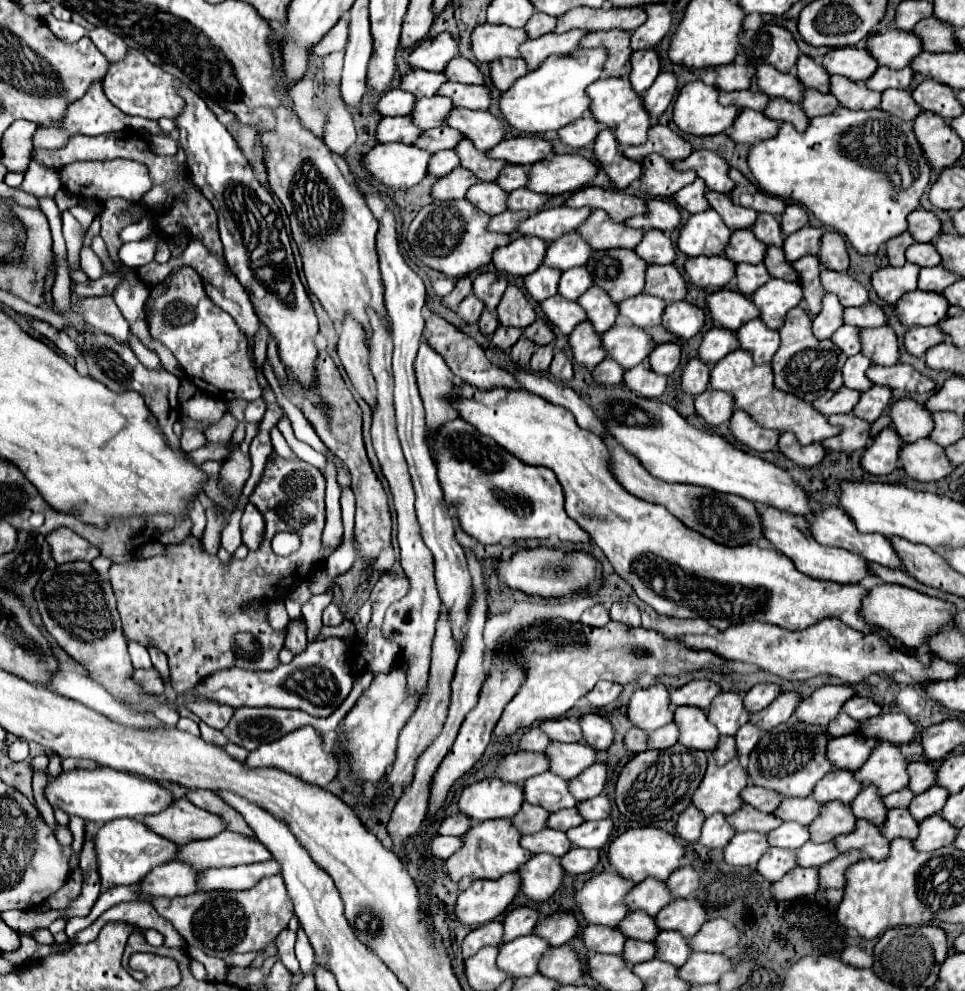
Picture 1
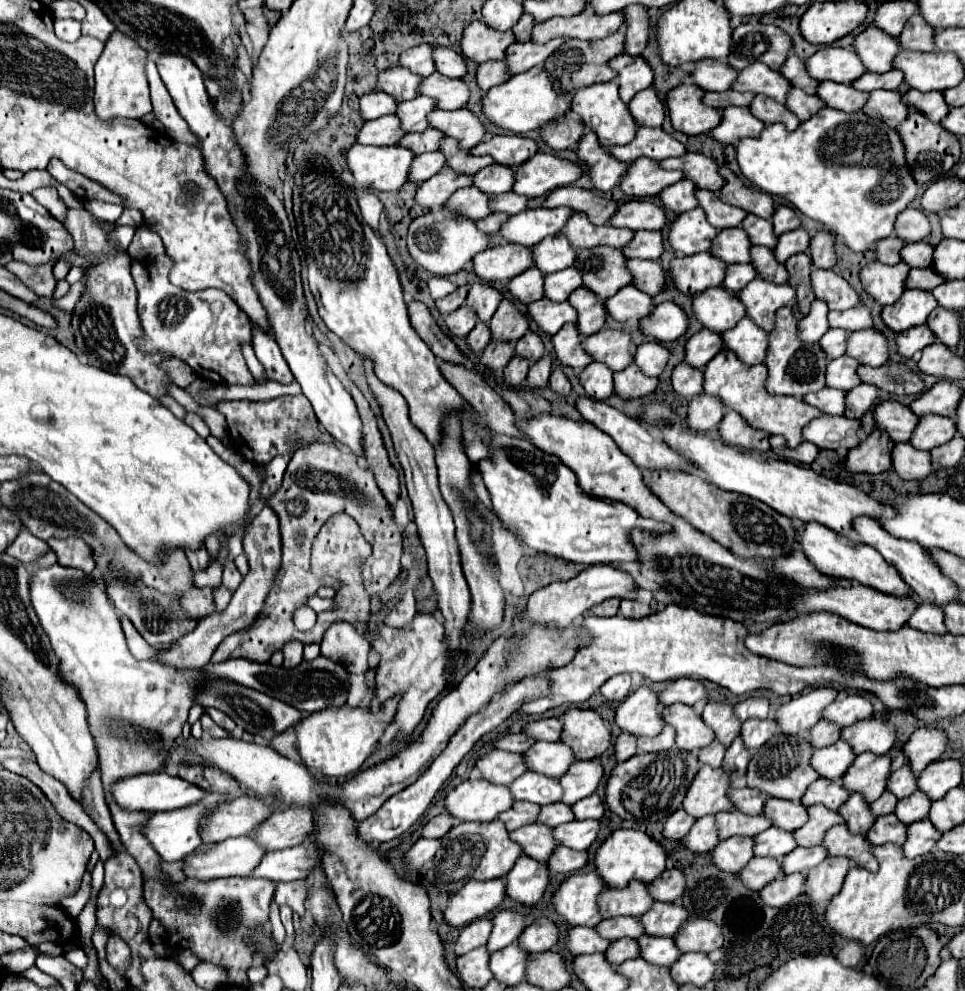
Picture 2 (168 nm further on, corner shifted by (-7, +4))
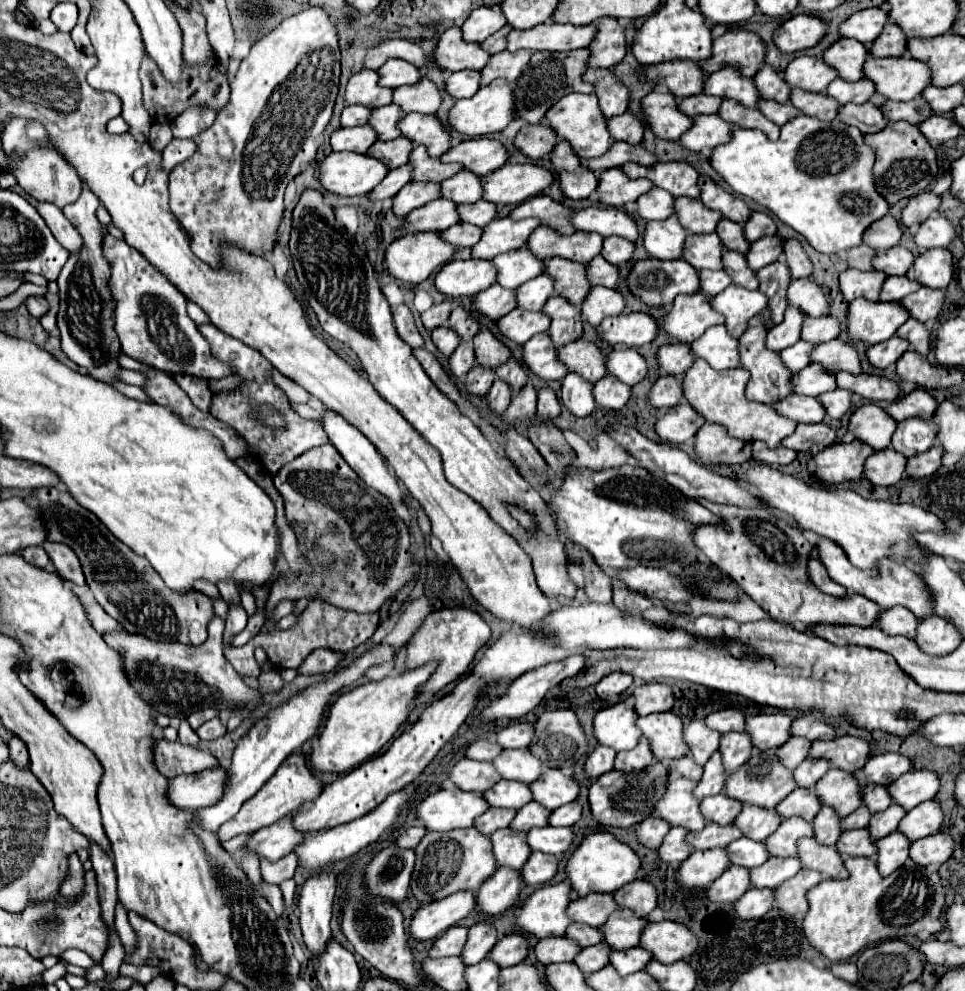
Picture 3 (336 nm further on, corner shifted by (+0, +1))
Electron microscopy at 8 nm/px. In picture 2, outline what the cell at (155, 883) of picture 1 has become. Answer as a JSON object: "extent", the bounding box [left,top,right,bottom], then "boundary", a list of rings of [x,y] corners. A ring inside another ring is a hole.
{"extent":[184,836,264,882],"boundary":[[[248,836],[228,838],[202,854],[188,856],[184,860],[184,874],[186,878],[202,882],[228,876],[248,876],[248,872],[260,862],[260,856],[264,856],[264,852],[260,852]]]}

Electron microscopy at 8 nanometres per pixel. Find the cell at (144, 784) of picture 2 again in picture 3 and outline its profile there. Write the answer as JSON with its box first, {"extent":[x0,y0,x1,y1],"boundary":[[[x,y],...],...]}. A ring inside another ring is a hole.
{"extent":[169,767,229,809],"boundary":[[[225,767],[205,769],[193,775],[181,775],[171,781],[169,801],[181,809],[201,809],[217,803],[229,781],[229,771]]]}

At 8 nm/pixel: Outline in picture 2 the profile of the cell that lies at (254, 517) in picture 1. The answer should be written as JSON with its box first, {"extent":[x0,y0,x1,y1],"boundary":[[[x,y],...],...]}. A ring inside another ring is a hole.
{"extent":[156,506,280,670],"boundary":[[[264,506],[252,518],[248,528],[244,530],[244,552],[248,556],[250,572],[242,580],[238,590],[234,592],[228,608],[222,612],[216,612],[204,620],[198,620],[198,624],[192,632],[188,632],[176,644],[172,644],[172,648],[168,648],[168,650],[160,652],[160,656],[156,656],[156,660],[160,664],[174,666],[178,670],[204,668],[208,664],[212,652],[216,650],[216,644],[220,644],[220,640],[224,640],[224,636],[228,636],[230,632],[238,632],[240,628],[244,628],[244,624],[248,624],[248,620],[252,620],[252,616],[256,616],[256,612],[260,612],[260,608],[264,604],[264,596],[268,594],[268,584],[272,584],[272,576],[276,574],[276,568],[280,566],[280,528],[278,528],[278,520],[276,520],[276,514],[272,512],[272,508]]]}

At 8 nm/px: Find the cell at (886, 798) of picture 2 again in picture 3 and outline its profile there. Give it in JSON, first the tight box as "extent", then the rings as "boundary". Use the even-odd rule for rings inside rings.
{"extent":[841,809,871,831],"boundary":[[[857,809],[857,811],[853,811],[851,815],[847,815],[843,819],[841,827],[843,827],[843,831],[847,831],[847,829],[861,829],[861,827],[865,827],[869,823],[869,819],[871,819],[871,815],[865,813],[865,809]]]}

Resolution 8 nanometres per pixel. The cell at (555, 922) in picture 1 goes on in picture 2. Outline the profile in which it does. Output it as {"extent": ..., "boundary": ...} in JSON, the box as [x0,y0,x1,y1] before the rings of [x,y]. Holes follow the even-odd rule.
{"extent":[518,918,560,954],"boundary":[[[538,918],[534,924],[530,924],[518,938],[518,944],[524,946],[530,954],[550,950],[558,942],[560,930],[558,924],[554,924],[550,918]]]}

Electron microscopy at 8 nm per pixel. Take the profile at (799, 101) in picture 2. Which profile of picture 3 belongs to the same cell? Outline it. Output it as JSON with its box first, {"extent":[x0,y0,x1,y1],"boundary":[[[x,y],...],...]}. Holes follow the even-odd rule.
{"extent":[757,99,797,125],"boundary":[[[761,99],[761,103],[757,103],[757,109],[773,123],[777,125],[785,125],[787,121],[791,121],[793,117],[797,117],[797,109],[791,103],[775,103],[775,101],[765,101]]]}

